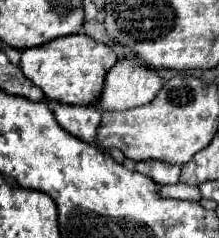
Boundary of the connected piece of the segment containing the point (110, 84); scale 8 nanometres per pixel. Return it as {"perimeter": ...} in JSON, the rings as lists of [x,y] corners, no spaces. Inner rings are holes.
{"perimeter":[[[124,58],[108,72],[98,110],[130,110],[148,104],[162,88],[162,78],[142,62]]]}

